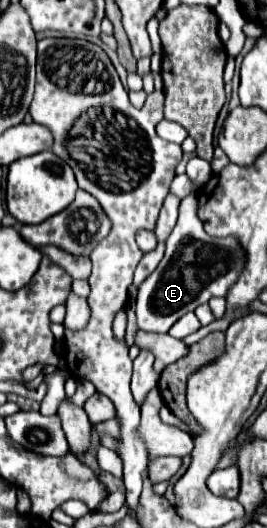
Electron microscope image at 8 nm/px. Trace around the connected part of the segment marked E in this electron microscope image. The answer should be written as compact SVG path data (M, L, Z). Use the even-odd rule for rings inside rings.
M189 195L179 205L179 219L167 237L167 251L157 269L141 283L137 295L137 325L141 331L167 333L169 327L197 305L207 303L211 297L227 297L227 291L239 271L243 271L243 247L235 237L215 239L203 231L197 217L197 197Z

